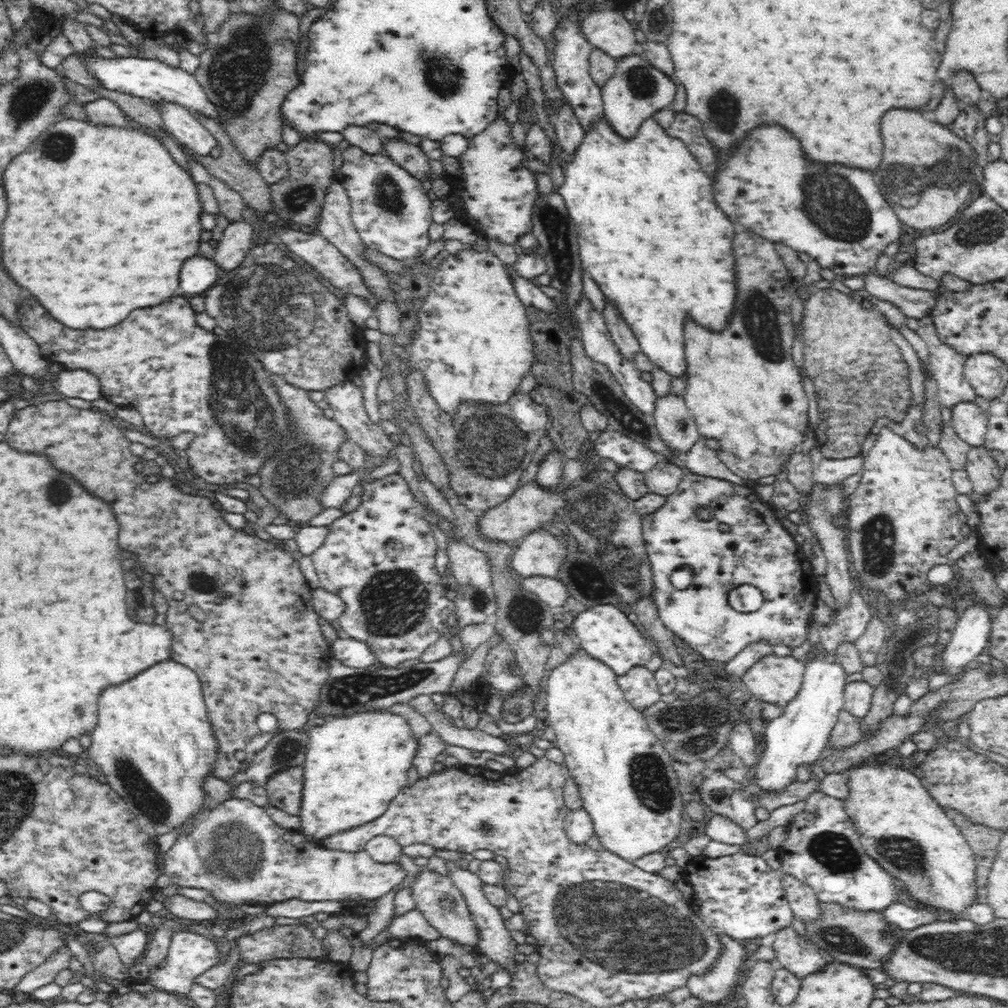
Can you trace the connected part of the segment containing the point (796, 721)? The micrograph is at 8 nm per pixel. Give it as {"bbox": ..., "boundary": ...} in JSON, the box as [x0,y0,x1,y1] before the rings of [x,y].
{"bbox":[751,648,847,793],"boundary":[[[818,648],[814,649],[815,657],[806,661],[805,676],[797,698],[784,706],[782,716],[766,724],[766,746],[759,757],[751,787],[756,792],[782,793],[786,786],[797,782],[798,766],[808,767],[820,760],[827,748],[829,737],[844,708],[847,675],[842,665],[836,663],[836,655],[828,655],[824,650],[820,652]]]}

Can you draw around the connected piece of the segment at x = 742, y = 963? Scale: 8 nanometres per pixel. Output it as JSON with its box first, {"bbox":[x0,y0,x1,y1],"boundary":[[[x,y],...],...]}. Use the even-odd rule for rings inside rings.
{"bbox":[687,935,776,1005],"boundary":[[[716,935],[720,936],[719,942],[721,942],[721,953],[719,957],[713,962],[713,965],[701,975],[691,974],[687,980],[687,988],[690,991],[691,996],[695,996],[704,1002],[710,1002],[711,1004],[719,1005],[728,998],[734,991],[733,985],[738,982],[738,978],[742,974],[749,974],[749,970],[754,962],[758,960],[763,960],[764,962],[776,963],[776,953],[774,953],[774,947],[772,947],[769,942],[760,945],[751,956],[749,961],[746,961],[746,949],[740,941],[732,939],[730,936],[726,935]]]}

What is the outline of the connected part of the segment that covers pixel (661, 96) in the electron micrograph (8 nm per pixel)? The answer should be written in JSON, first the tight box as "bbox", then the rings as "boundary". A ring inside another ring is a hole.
{"bbox":[601,52,676,138],"boundary":[[[637,52],[624,56],[617,60],[614,74],[601,86],[604,117],[616,134],[622,138],[634,138],[646,118],[672,104],[676,91],[671,77],[650,64],[644,54]]]}

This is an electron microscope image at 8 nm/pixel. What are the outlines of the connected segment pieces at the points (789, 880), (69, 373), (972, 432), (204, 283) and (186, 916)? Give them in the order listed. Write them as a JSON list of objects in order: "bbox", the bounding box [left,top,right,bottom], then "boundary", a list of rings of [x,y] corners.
[{"bbox":[782,873,822,924],"boundary":[[[783,873],[782,887],[793,914],[805,924],[820,920],[822,909],[818,908],[819,898],[814,889],[795,876]]]},{"bbox":[51,368,103,401],"boundary":[[[64,368],[58,374],[54,374],[51,385],[56,392],[68,398],[82,398],[90,401],[103,398],[100,381],[87,370]]]},{"bbox":[950,402,987,447],"boundary":[[[958,402],[952,406],[950,425],[970,447],[983,446],[987,433],[987,413],[972,402]]]},{"bbox":[180,256,219,297],"boundary":[[[204,256],[186,258],[180,270],[180,288],[182,292],[195,297],[206,292],[219,277],[219,268],[214,260]]]},{"bbox":[163,895,218,923],"boundary":[[[183,895],[171,896],[167,901],[163,902],[165,909],[172,912],[174,916],[180,918],[180,921],[213,923],[218,912],[214,907],[204,903],[204,901],[196,901]]]}]

